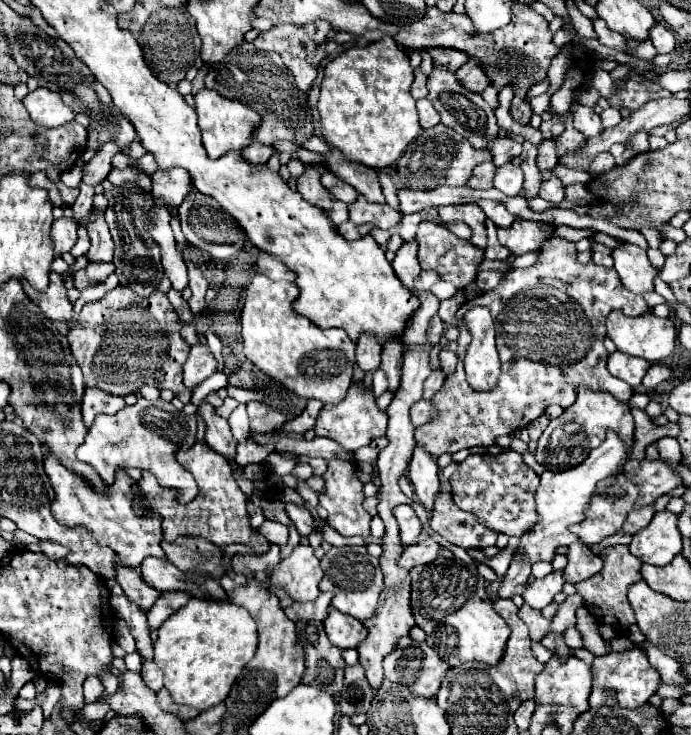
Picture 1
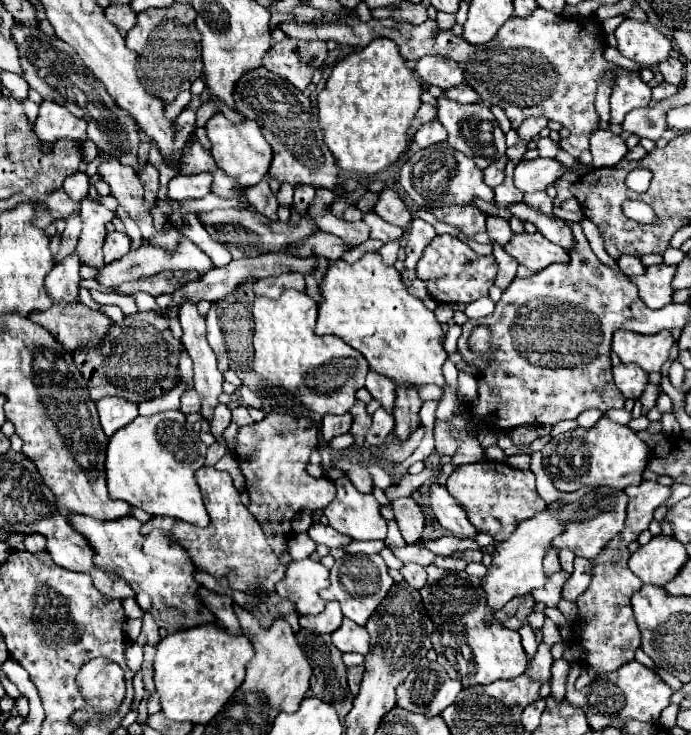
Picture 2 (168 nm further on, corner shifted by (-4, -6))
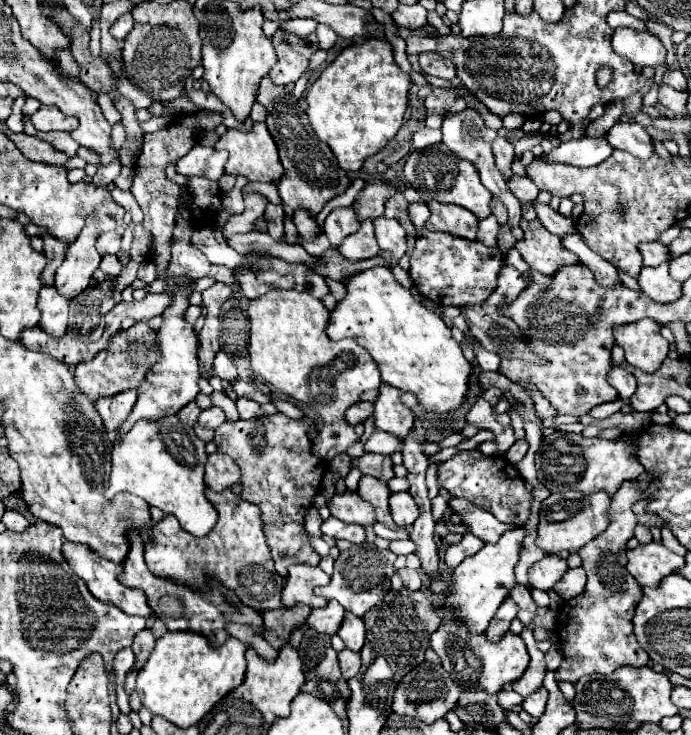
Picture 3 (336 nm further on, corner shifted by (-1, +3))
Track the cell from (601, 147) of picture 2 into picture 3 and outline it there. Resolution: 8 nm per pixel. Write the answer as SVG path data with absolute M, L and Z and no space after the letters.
M616 123L614 127L608 129L604 137L614 149L628 151L642 161L648 159L654 151L648 131L638 123Z

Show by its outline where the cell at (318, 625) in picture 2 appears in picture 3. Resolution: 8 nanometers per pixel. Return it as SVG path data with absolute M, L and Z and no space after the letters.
M328 601L326 607L310 611L310 615L306 619L306 625L320 631L320 633L334 635L340 627L342 615L344 615L344 607L340 607L340 603L336 603L336 601Z

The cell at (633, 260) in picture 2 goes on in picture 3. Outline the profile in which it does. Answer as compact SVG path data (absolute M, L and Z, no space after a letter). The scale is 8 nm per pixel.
M656 241L654 243L642 243L638 251L644 259L644 265L648 265L648 267L658 267L660 263L668 261L668 247L660 245Z

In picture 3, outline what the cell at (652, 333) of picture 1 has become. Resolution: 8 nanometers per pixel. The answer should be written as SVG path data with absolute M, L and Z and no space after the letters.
M642 319L614 327L616 343L624 349L626 361L646 373L654 373L668 355L668 341L660 335L660 325Z

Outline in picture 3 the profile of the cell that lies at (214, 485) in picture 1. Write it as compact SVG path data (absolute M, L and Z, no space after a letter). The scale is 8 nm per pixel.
M206 487L204 495L220 515L214 529L206 537L196 539L180 529L180 523L172 515L164 515L164 519L152 521L152 527L140 535L144 539L144 555L148 567L160 577L170 577L192 587L204 587L204 571L208 571L212 577L232 589L244 605L256 611L282 607L280 591L284 577L280 577L274 569L270 549L262 533L260 509L230 489L216 493L214 489Z

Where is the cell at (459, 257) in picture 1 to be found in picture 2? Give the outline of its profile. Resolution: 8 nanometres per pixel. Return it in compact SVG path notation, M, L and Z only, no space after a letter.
M451 234L435 236L417 262L417 278L427 284L429 296L441 304L469 304L479 300L481 296L489 296L495 274L497 262L493 256L481 256L473 252L465 242Z

